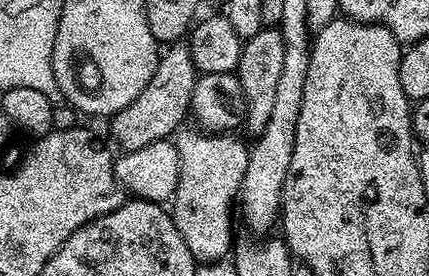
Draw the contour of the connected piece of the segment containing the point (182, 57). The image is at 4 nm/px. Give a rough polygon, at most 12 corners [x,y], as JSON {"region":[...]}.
{"region":[[184,42],[112,116],[121,151],[170,138],[190,114],[199,78]]}

